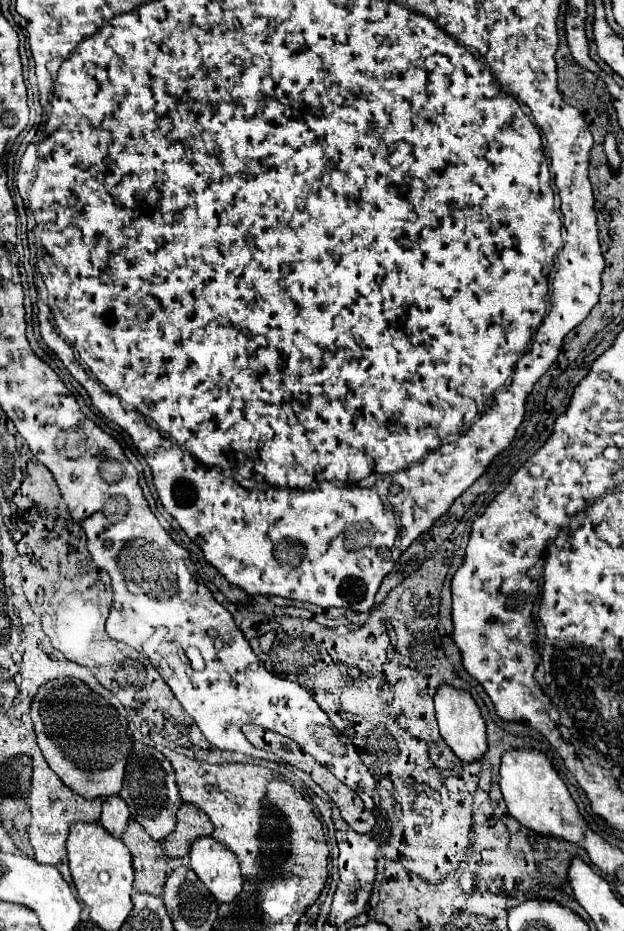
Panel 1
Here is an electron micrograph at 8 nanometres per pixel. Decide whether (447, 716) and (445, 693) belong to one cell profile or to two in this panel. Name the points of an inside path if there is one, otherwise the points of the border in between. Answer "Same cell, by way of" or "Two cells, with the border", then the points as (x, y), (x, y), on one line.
Same cell, by way of (446, 705)

